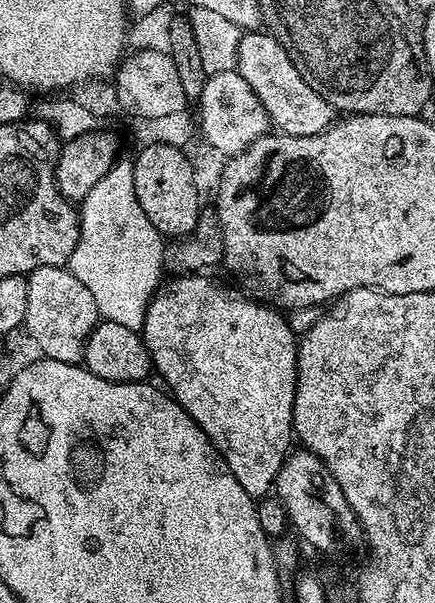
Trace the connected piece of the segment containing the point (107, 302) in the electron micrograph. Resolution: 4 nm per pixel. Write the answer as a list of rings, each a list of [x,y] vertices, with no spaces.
[[[118,158],[103,181],[87,193],[79,207],[79,222],[81,232],[67,264],[69,270],[95,297],[97,314],[102,320],[140,332],[149,303],[162,282],[167,243],[161,231],[147,221],[147,213],[139,209],[132,158]]]

